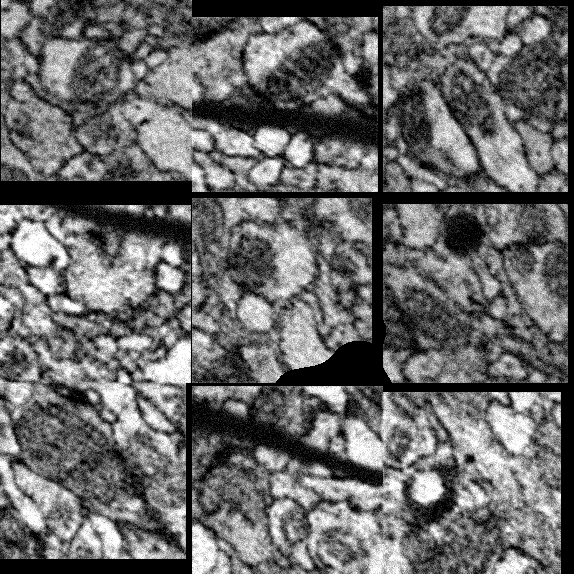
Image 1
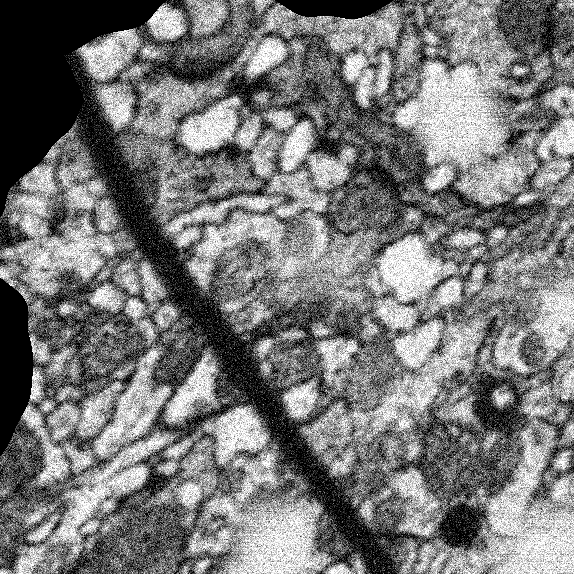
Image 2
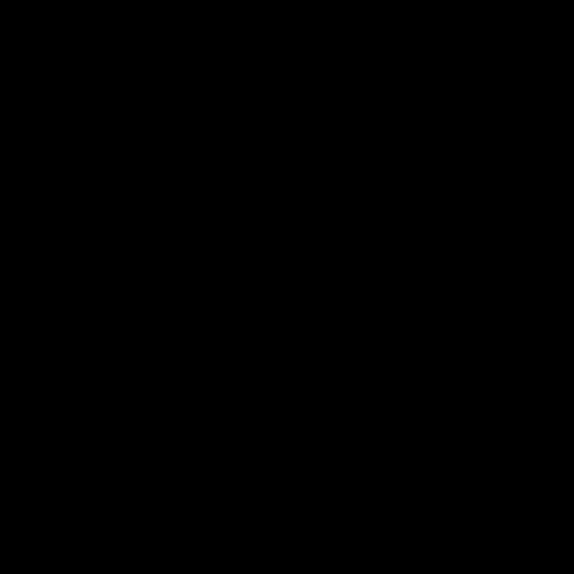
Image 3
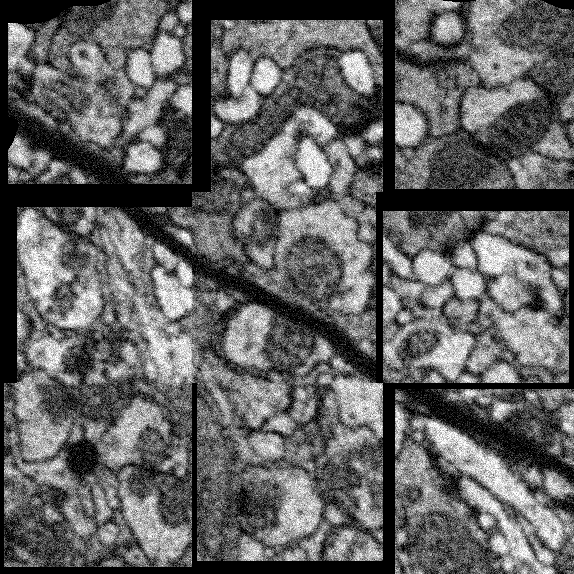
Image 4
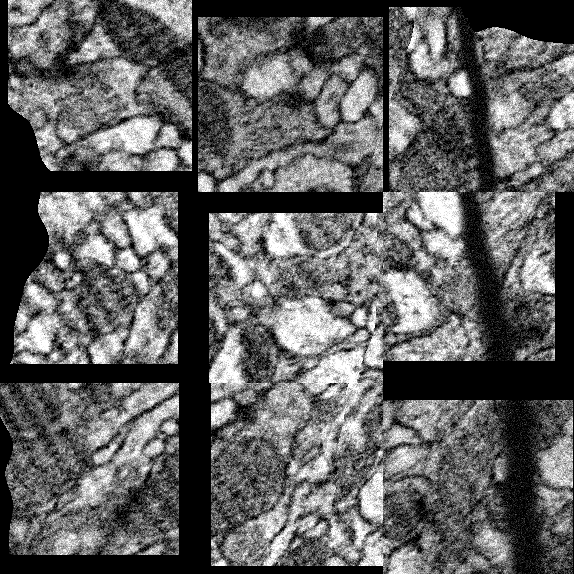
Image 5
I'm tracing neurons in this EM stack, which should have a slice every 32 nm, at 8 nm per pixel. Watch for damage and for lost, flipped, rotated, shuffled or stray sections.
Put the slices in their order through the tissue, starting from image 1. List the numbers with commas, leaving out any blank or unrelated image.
1, 2, 5, 4

